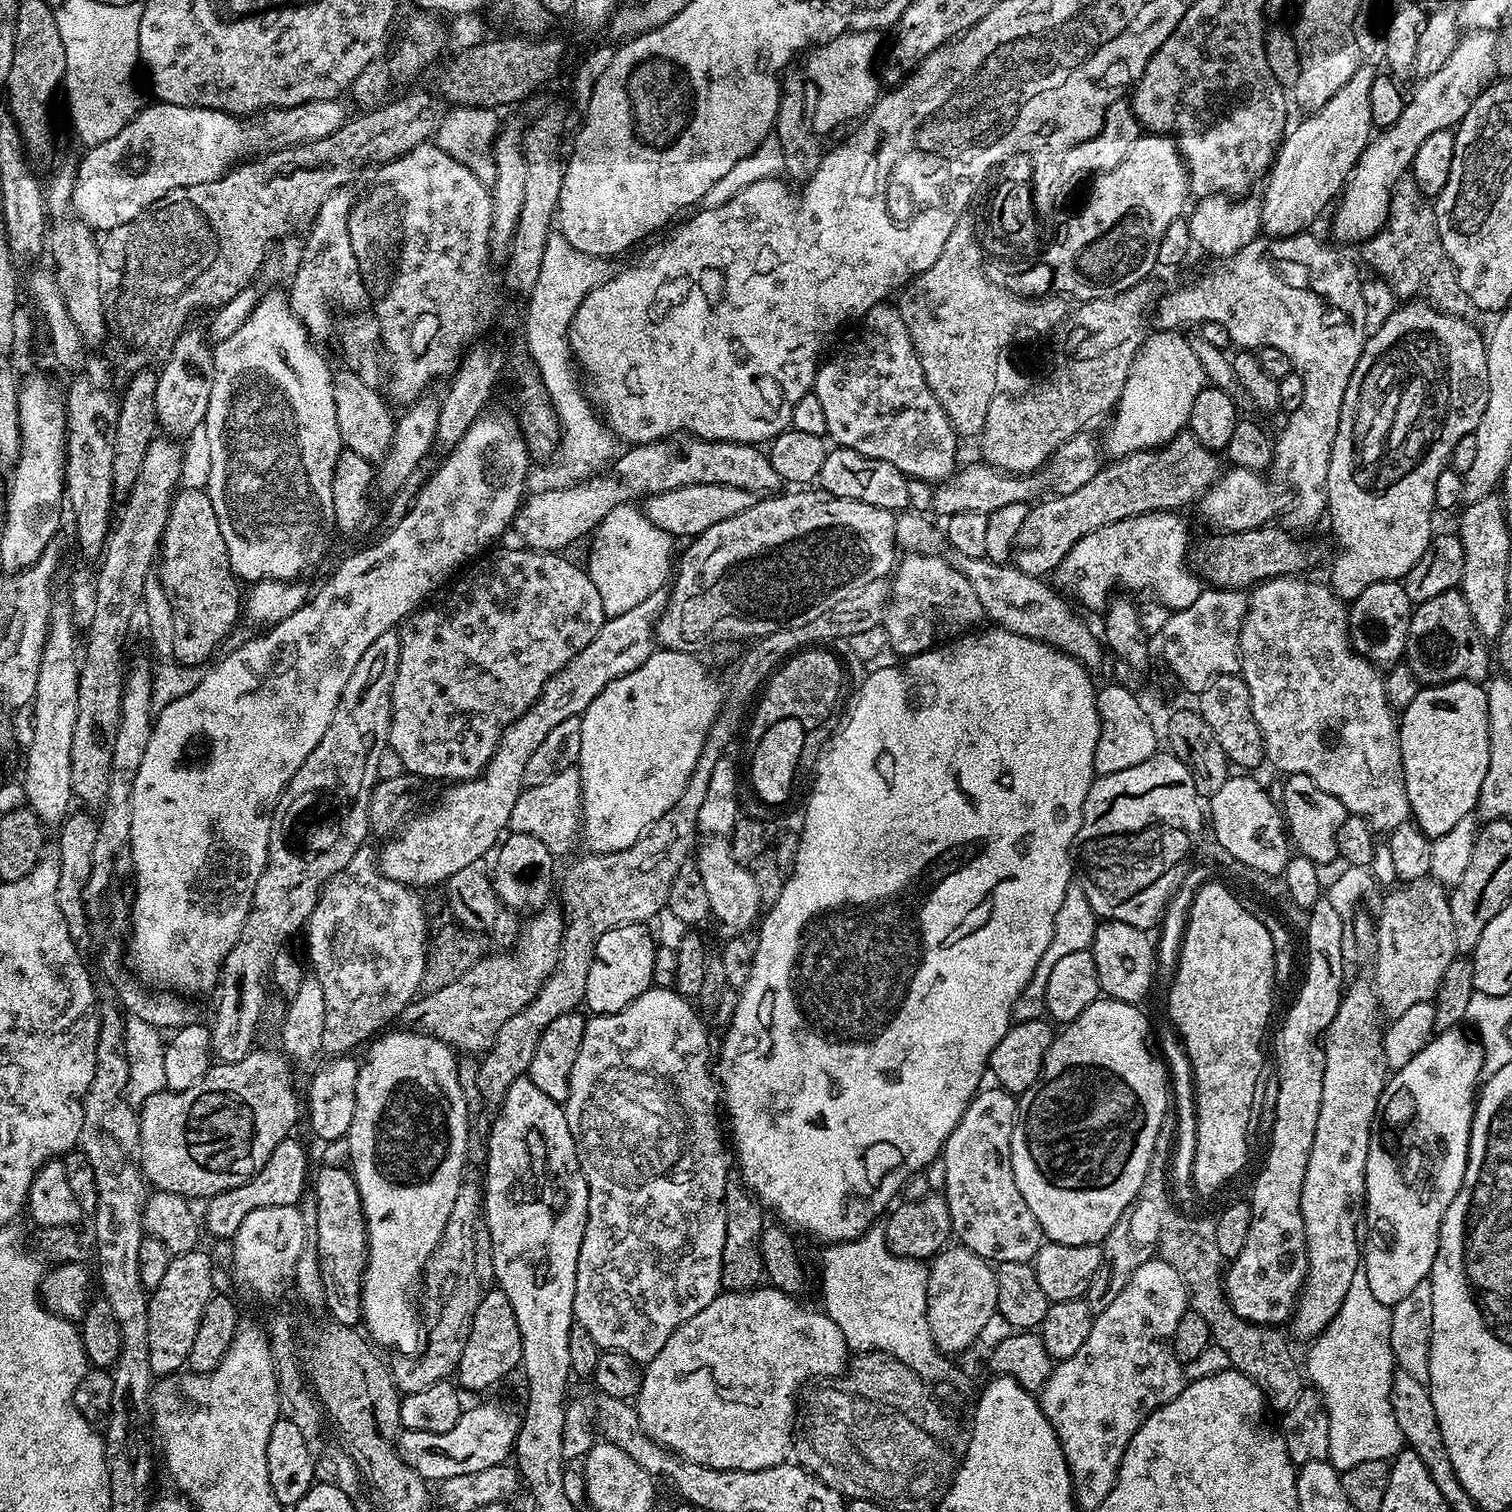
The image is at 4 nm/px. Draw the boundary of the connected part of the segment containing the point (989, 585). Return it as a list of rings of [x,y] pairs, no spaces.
[[[960,555],[955,557],[954,563],[956,569],[974,586],[985,615],[990,620],[992,618],[995,625],[1049,644],[1074,657],[1089,670],[1095,670],[1101,664],[1105,653],[1099,635],[1095,635],[1084,621],[1074,616],[1069,604],[1054,594],[1045,579],[1028,575],[1014,564],[987,557],[976,559]]]

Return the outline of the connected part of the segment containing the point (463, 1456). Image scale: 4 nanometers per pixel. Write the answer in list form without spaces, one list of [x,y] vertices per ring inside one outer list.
[[[476,1404],[473,1408],[465,1407],[460,1413],[458,1423],[446,1434],[430,1434],[422,1430],[404,1430],[399,1433],[396,1449],[409,1466],[422,1479],[439,1482],[446,1478],[455,1478],[458,1474],[474,1474],[478,1470],[486,1470],[495,1464],[505,1463],[513,1455],[516,1447],[517,1413],[512,1413],[504,1404]]]

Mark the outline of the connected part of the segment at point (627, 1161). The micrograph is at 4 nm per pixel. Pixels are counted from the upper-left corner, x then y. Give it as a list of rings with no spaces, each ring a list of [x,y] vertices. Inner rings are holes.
[[[655,986],[647,988],[641,996],[634,998],[634,1002],[630,1002],[630,1006],[622,1010],[605,1016],[589,1015],[584,1025],[578,1058],[574,1058],[568,1099],[563,1105],[570,1134],[576,1143],[580,1168],[588,1183],[588,1217],[578,1254],[574,1320],[590,1330],[590,1338],[594,1338],[594,1342],[602,1350],[621,1352],[637,1362],[653,1360],[658,1350],[666,1346],[666,1338],[670,1338],[670,1334],[674,1334],[674,1330],[678,1330],[682,1322],[694,1318],[698,1310],[706,1310],[706,1306],[710,1306],[710,1302],[714,1302],[714,1298],[722,1291],[722,1246],[726,1242],[724,1191],[730,1172],[728,1160],[724,1157],[724,1140],[720,1137],[720,1120],[716,1117],[718,1084],[714,1079],[713,1069],[712,1072],[708,1069],[708,1028],[704,1025],[703,1018],[705,1019],[689,997],[681,996],[671,988]]]

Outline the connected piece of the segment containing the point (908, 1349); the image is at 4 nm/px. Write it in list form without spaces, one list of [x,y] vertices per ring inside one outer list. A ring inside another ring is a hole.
[[[873,1226],[856,1240],[844,1240],[840,1244],[828,1244],[824,1252],[824,1281],[820,1288],[824,1291],[823,1311],[842,1330],[849,1349],[853,1353],[884,1353],[898,1362],[910,1366],[925,1382],[937,1380],[952,1388],[964,1388],[968,1376],[960,1368],[951,1364],[949,1357],[937,1348],[930,1334],[928,1321],[928,1268],[919,1260],[908,1260],[896,1256],[886,1246],[883,1227]]]

